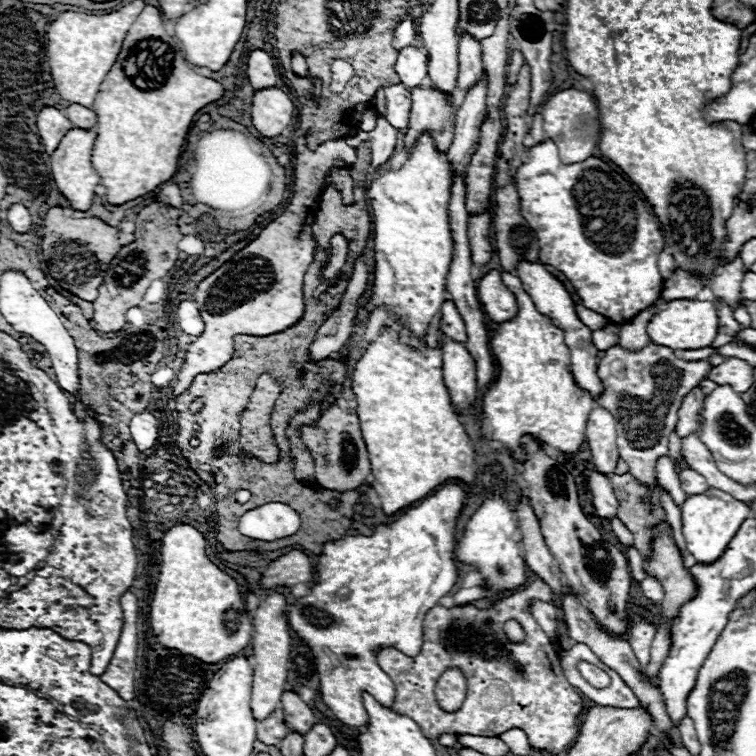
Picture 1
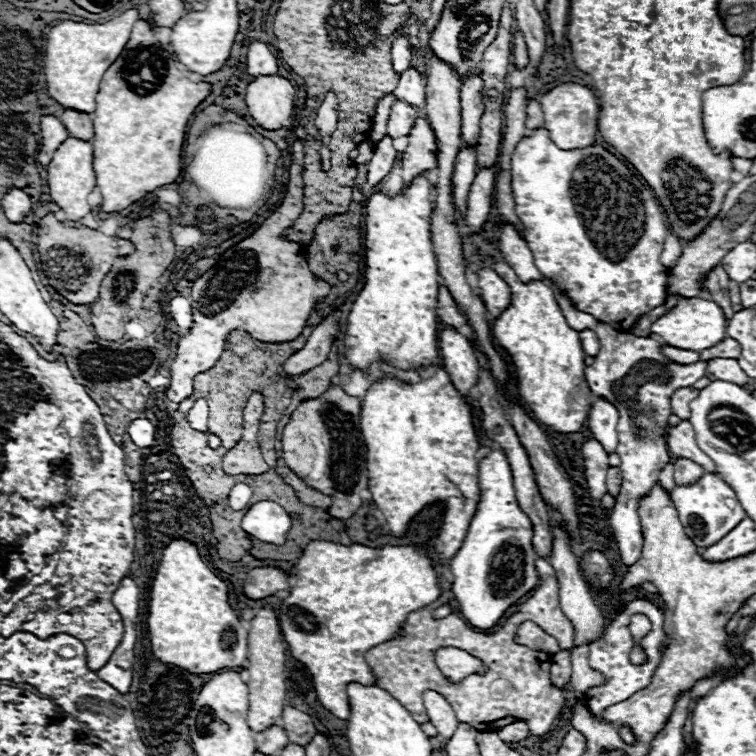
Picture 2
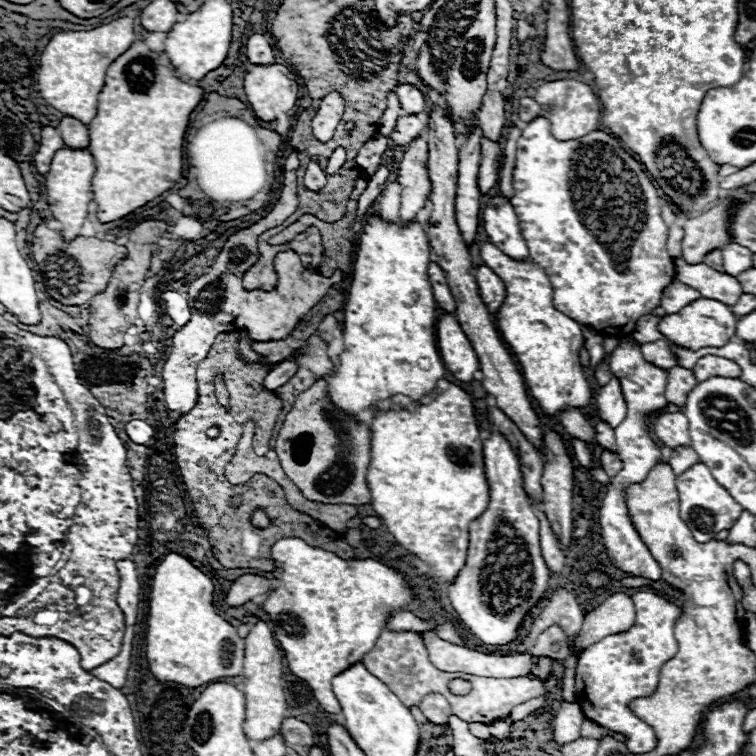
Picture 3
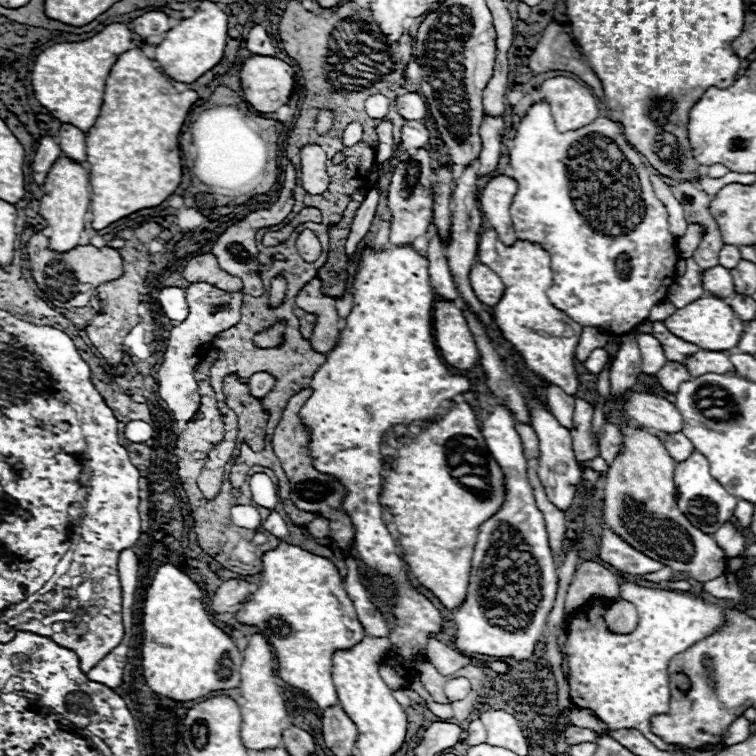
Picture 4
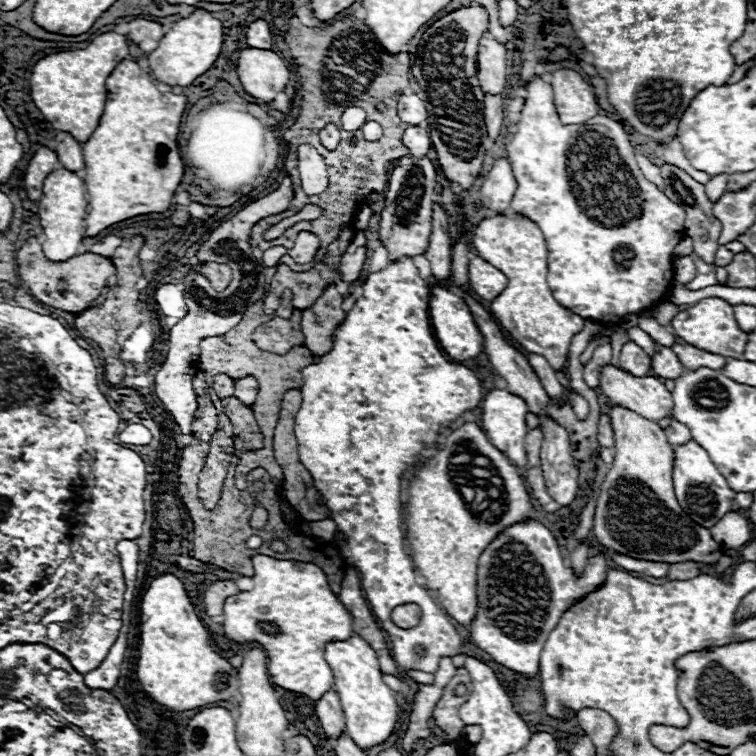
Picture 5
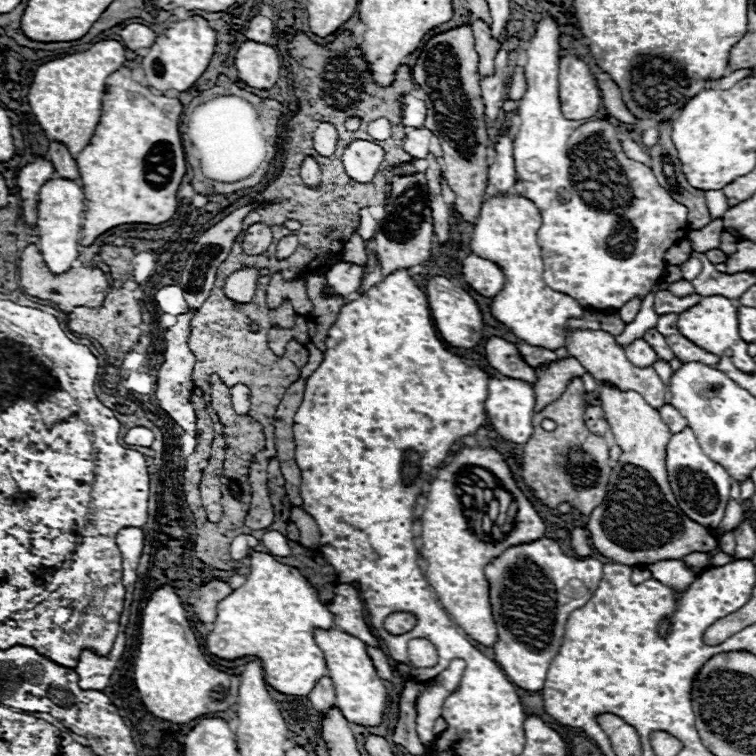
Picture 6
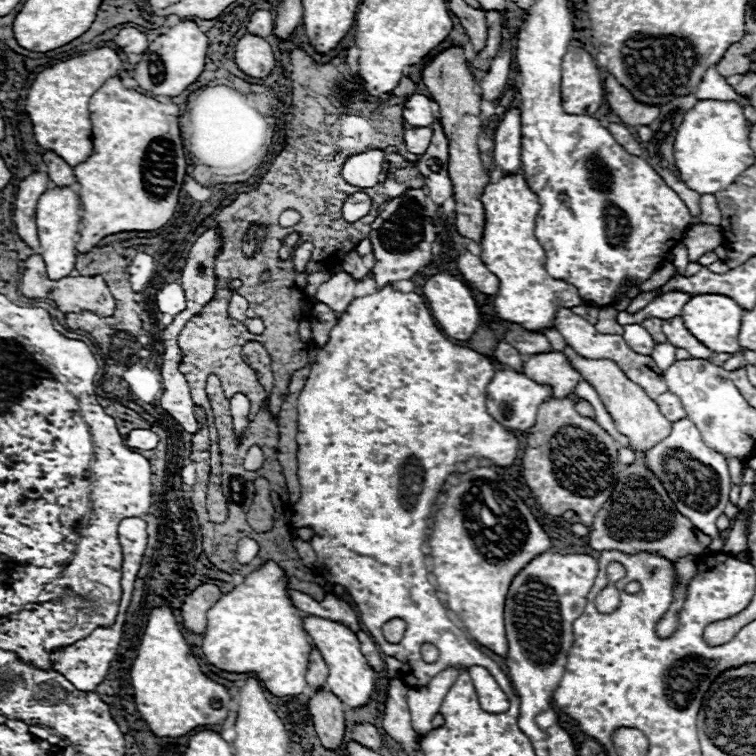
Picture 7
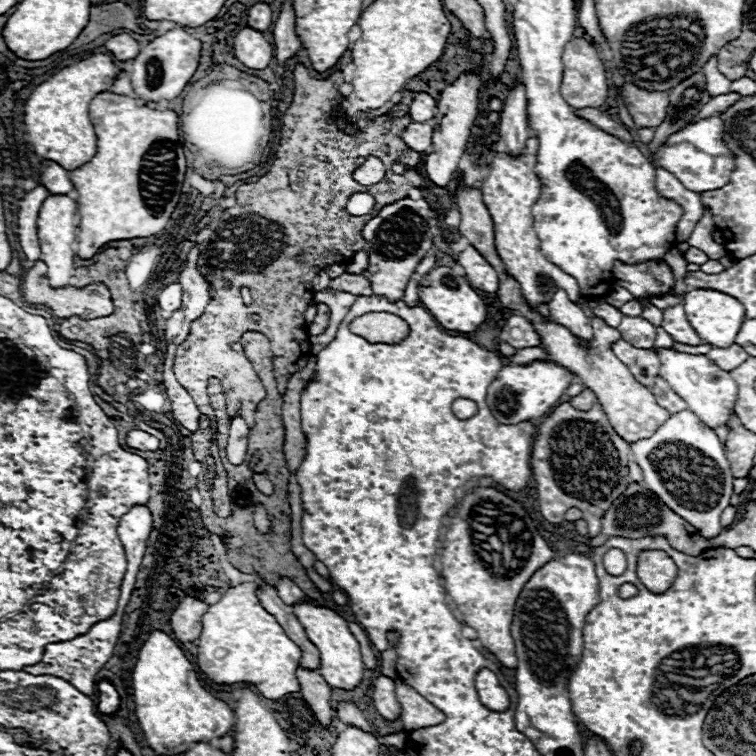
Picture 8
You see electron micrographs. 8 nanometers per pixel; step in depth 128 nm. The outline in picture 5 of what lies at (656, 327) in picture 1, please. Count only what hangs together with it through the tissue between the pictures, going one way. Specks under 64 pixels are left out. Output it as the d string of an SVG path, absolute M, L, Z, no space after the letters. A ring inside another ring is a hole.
M704 298L694 306L678 312L672 318L672 328L676 336L680 336L686 344L696 344L696 348L704 348L706 352L716 352L724 358L742 358L748 334L740 330L734 318L734 308L720 298Z

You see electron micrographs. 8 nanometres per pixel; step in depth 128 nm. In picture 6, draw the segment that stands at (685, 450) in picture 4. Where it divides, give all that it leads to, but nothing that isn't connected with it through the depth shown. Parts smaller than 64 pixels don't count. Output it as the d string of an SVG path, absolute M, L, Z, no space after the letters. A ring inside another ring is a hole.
M664 404L664 406L660 408L660 418L668 424L668 428L670 428L672 434L682 432L682 428L688 426L688 422L686 422L686 420L676 412L676 408L672 408L670 404Z

